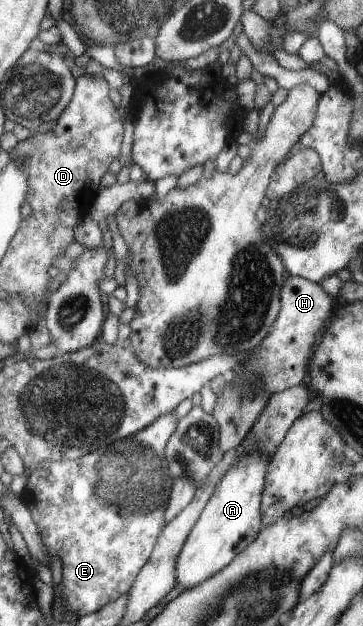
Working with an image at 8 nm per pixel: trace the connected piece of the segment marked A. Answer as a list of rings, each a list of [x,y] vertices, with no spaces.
[[[252,441],[246,451],[230,463],[181,548],[177,559],[177,585],[180,589],[190,590],[213,578],[257,538],[262,526],[261,495],[270,458],[260,443]]]

